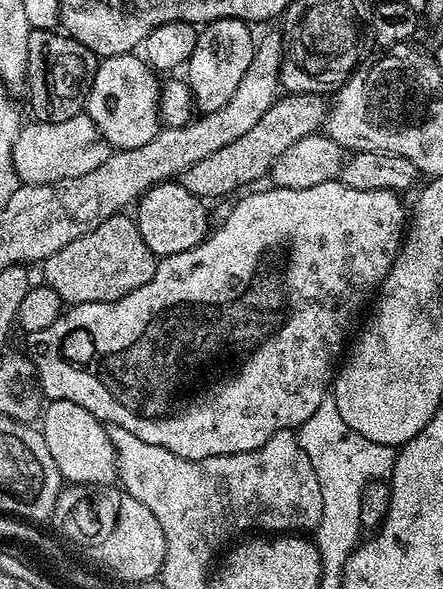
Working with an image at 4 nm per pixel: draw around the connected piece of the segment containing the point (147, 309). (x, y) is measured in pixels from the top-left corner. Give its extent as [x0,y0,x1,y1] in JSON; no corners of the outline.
[44,179,406,461]

